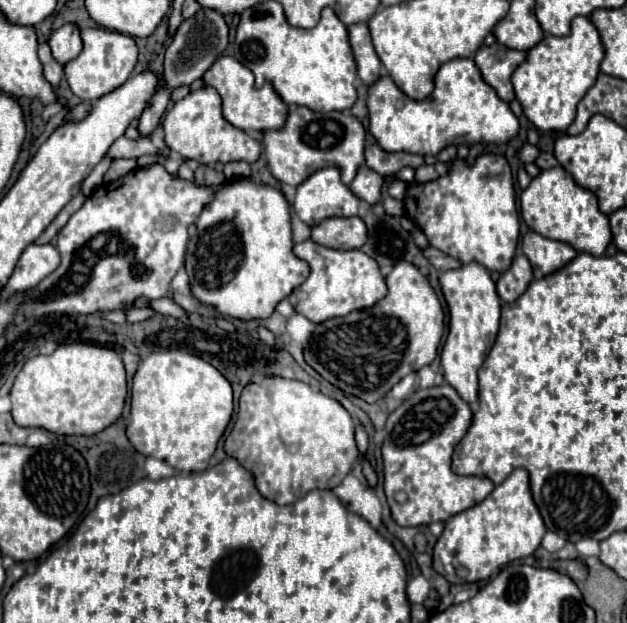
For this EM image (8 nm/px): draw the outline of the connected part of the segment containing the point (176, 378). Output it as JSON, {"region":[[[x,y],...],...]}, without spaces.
{"region":[[[181,350],[153,352],[139,362],[133,376],[131,420],[125,432],[139,454],[165,460],[177,472],[203,472],[231,414],[233,390],[217,368]]]}

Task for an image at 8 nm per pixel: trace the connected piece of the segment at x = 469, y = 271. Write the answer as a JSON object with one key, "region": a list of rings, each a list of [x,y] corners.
{"region":[[[477,262],[443,272],[439,276],[439,284],[449,306],[449,334],[441,348],[443,376],[459,392],[459,396],[473,406],[477,402],[477,370],[485,362],[497,338],[501,300],[495,292],[495,282],[491,280],[489,272]]]}

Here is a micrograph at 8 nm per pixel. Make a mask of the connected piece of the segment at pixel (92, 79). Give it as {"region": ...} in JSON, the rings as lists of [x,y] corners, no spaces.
{"region":[[[83,28],[81,40],[83,52],[73,62],[65,64],[65,78],[75,96],[79,96],[81,100],[95,102],[101,96],[109,94],[111,90],[119,88],[131,76],[137,64],[137,46],[131,36],[101,28]]]}

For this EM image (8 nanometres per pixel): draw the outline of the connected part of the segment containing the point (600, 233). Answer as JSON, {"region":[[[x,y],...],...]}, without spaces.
{"region":[[[561,166],[543,170],[531,180],[529,188],[521,194],[521,216],[531,230],[545,238],[567,242],[577,252],[603,256],[611,242],[609,218],[599,210],[597,196],[591,190],[579,186]]]}

